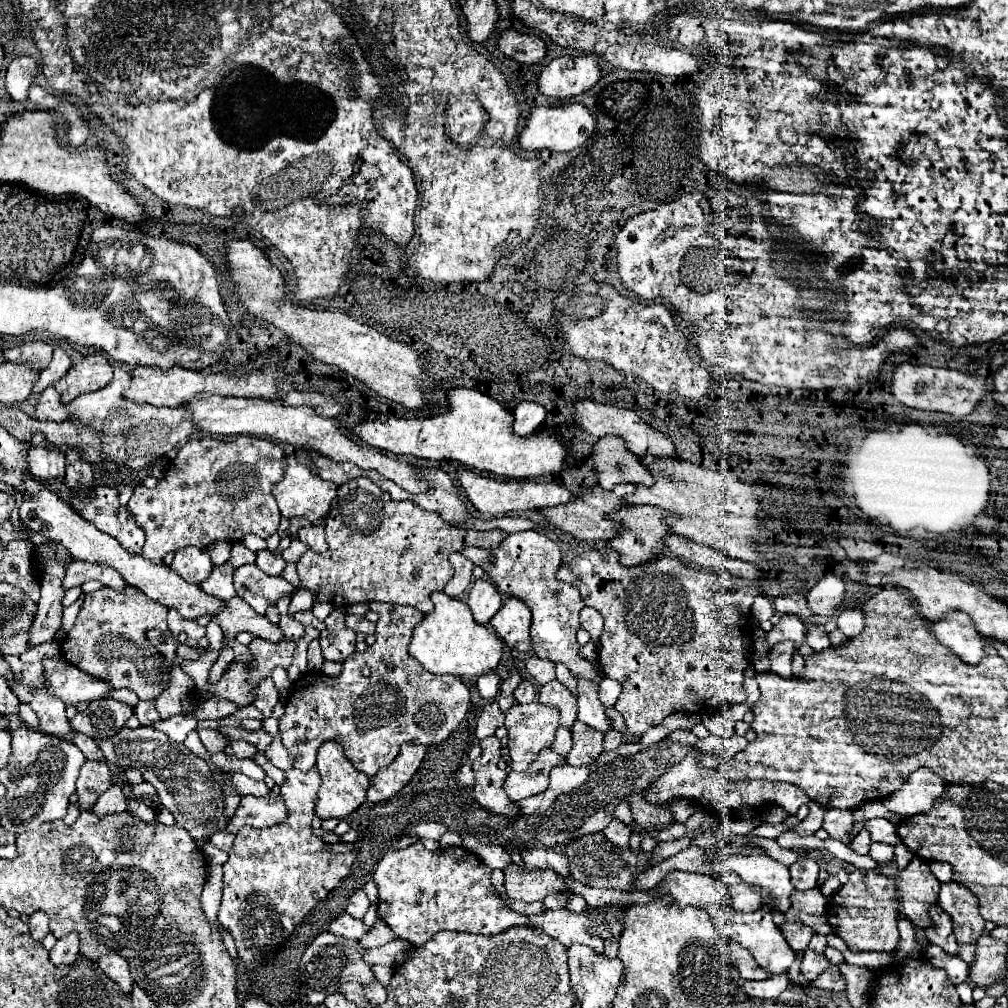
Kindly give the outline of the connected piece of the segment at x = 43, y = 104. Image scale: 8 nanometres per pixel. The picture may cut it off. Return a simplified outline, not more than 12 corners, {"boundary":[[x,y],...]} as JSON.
{"boundary":[[41,86],[29,88],[29,102],[43,110],[59,108],[61,98]]}

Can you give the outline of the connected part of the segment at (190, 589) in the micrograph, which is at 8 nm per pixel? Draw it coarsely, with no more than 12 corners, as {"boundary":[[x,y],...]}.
{"boundary":[[27,478],[21,522],[73,560],[105,562],[183,618],[227,604],[163,562],[131,554]]}

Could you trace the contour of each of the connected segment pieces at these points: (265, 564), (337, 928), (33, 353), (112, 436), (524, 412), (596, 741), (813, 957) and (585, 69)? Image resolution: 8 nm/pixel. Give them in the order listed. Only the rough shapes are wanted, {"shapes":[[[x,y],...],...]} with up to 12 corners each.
{"shapes":[[[259,550],[255,564],[265,574],[279,576],[287,562],[281,554]],[[341,914],[331,922],[333,934],[361,940],[367,934],[363,920]],[[25,342],[5,350],[9,362],[43,370],[53,354],[53,344]],[[131,374],[69,404],[103,470],[145,468],[195,428],[185,408],[131,402]],[[519,402],[513,410],[513,430],[533,434],[545,420],[545,408]],[[579,720],[573,724],[571,766],[599,756],[603,732]],[[807,948],[801,958],[801,974],[807,982],[817,980],[831,962],[825,954]],[[595,54],[561,56],[539,76],[545,96],[571,98],[601,78]]]}

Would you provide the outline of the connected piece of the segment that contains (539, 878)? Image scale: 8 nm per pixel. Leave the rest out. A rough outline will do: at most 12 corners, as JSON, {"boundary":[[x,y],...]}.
{"boundary":[[509,864],[505,890],[513,900],[535,902],[567,890],[553,870]]}

